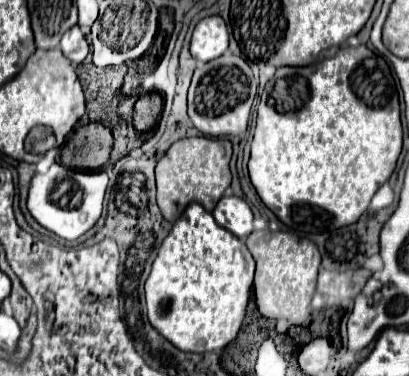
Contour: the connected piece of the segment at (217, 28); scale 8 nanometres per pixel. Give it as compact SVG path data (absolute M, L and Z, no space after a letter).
M205 17L197 23L191 37L191 55L197 61L211 61L223 55L229 47L227 25L221 17Z

